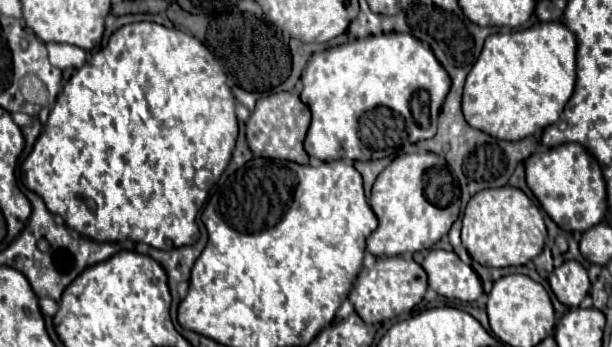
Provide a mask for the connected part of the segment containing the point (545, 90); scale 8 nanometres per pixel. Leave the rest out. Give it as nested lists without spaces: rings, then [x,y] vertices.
[[[538,22],[522,32],[508,30],[488,36],[480,58],[476,60],[476,64],[472,66],[466,78],[464,98],[462,98],[462,112],[466,122],[470,122],[470,126],[494,138],[506,138],[506,140],[526,138],[532,136],[536,130],[554,124],[574,92],[576,50],[578,50],[578,42],[562,22]]]

